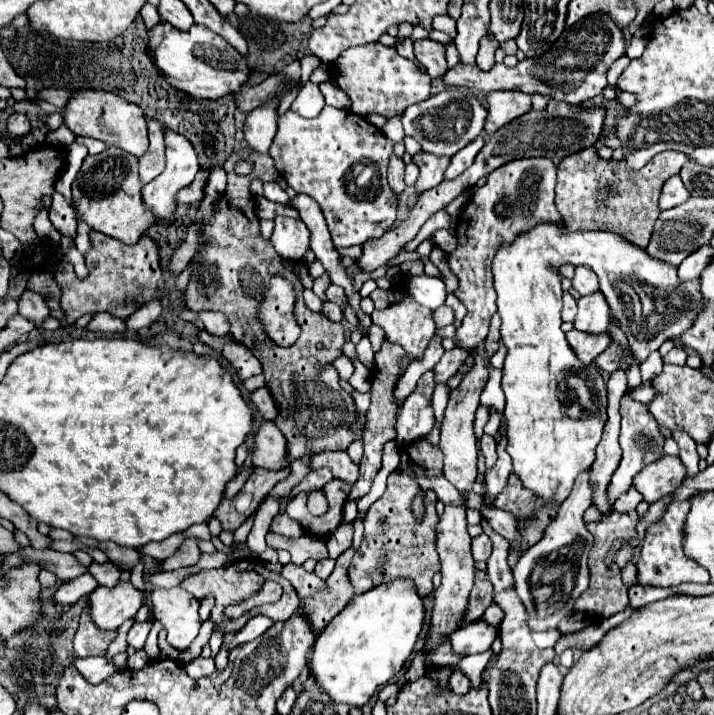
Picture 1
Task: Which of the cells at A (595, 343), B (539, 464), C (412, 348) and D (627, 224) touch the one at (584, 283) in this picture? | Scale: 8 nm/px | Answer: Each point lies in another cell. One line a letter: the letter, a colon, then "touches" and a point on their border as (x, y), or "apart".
A: apart
B: touches (593, 271)
C: apart
D: apart

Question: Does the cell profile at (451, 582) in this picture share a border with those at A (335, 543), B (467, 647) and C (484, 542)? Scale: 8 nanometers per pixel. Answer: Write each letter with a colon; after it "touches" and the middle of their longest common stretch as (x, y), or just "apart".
A: apart
B: touches (455, 630)
C: touches (471, 550)

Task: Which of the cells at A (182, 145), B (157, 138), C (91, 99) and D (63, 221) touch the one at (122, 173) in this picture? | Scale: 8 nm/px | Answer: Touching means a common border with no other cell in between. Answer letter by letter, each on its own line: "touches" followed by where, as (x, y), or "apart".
A: touches (145, 204)
B: touches (138, 171)
C: touches (123, 149)
D: touches (74, 213)

